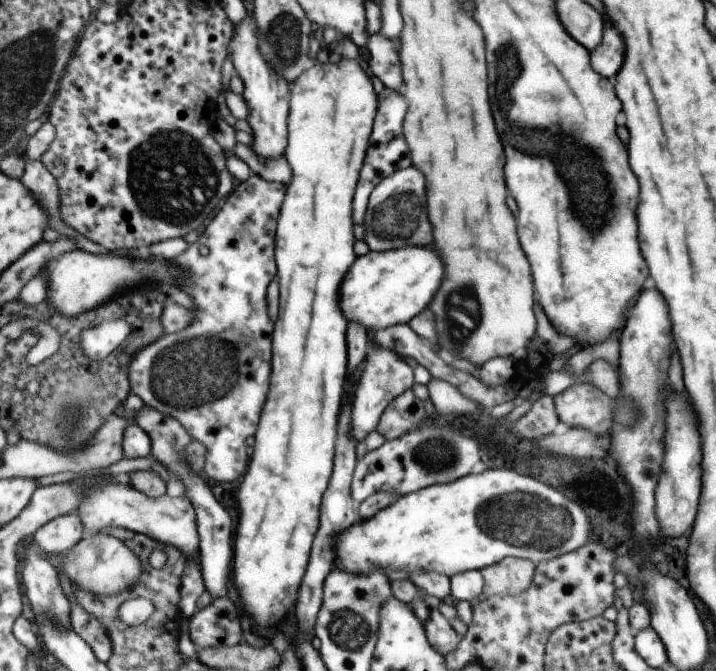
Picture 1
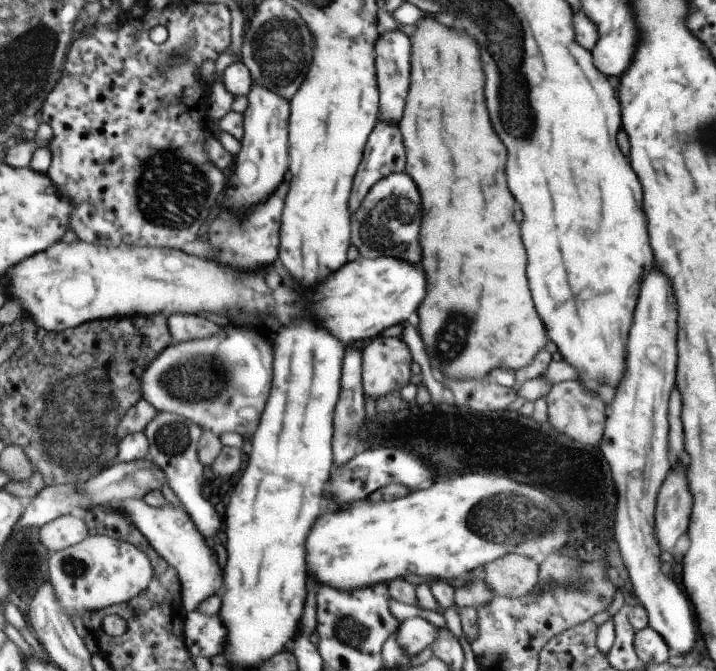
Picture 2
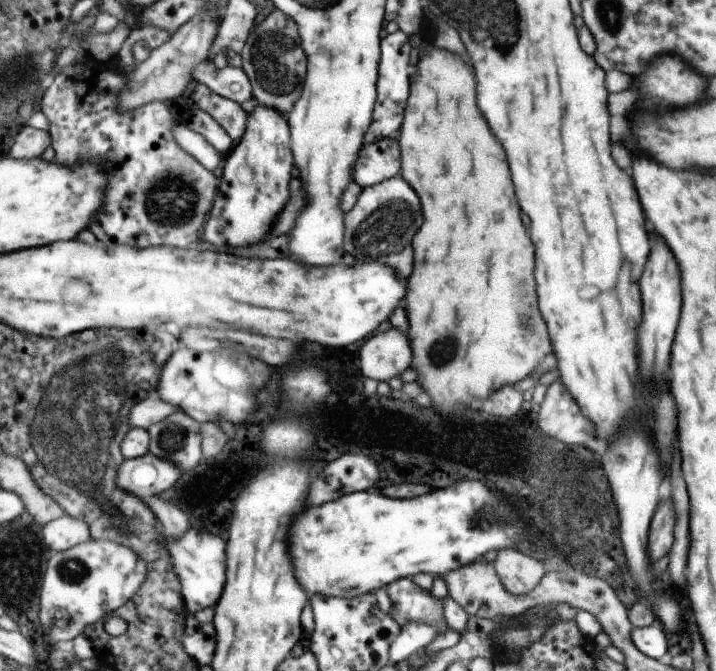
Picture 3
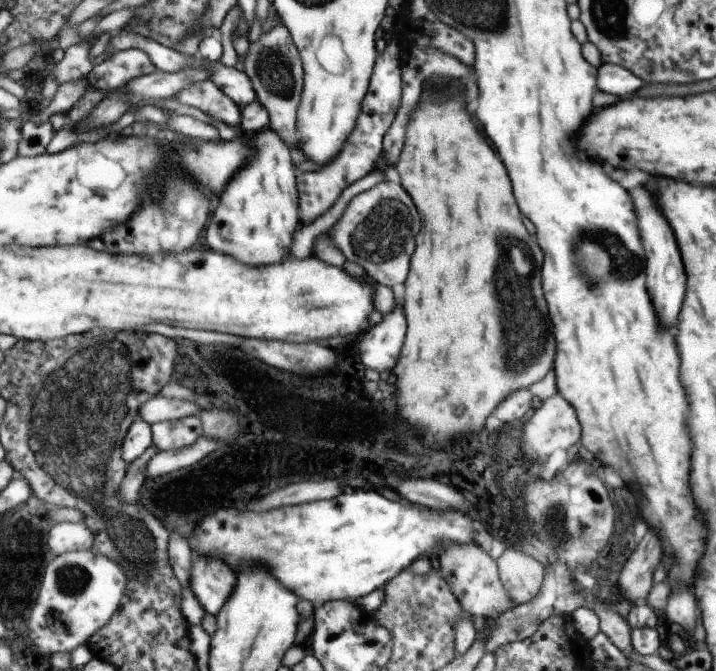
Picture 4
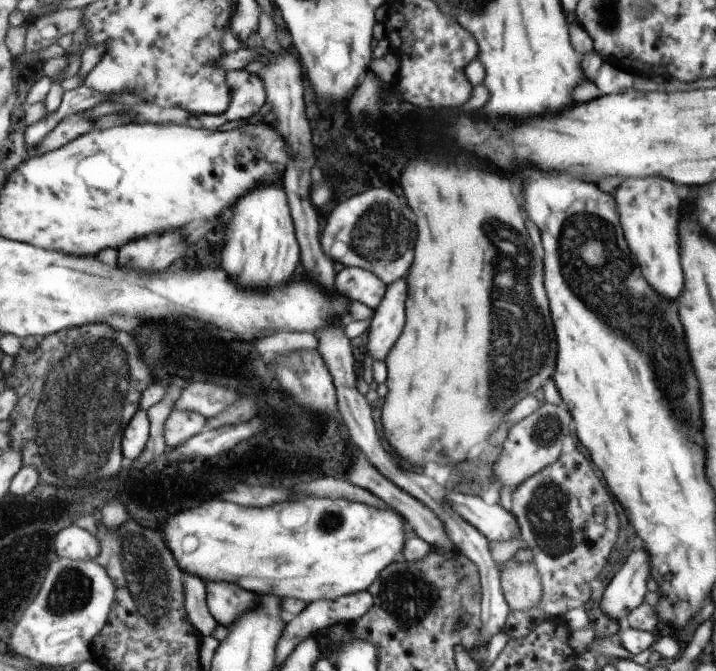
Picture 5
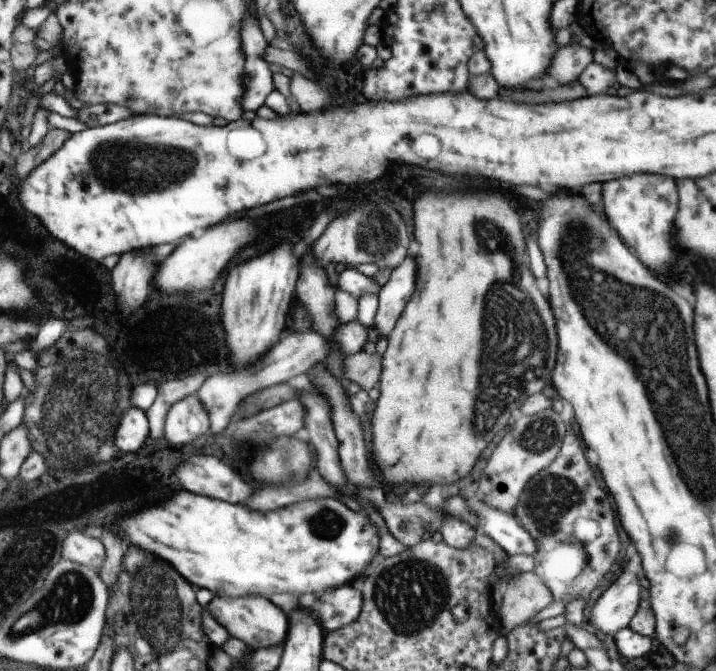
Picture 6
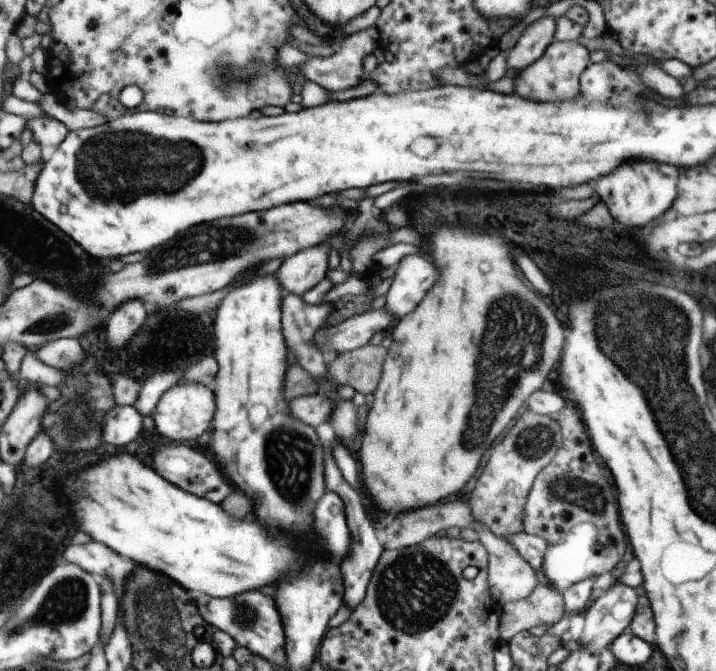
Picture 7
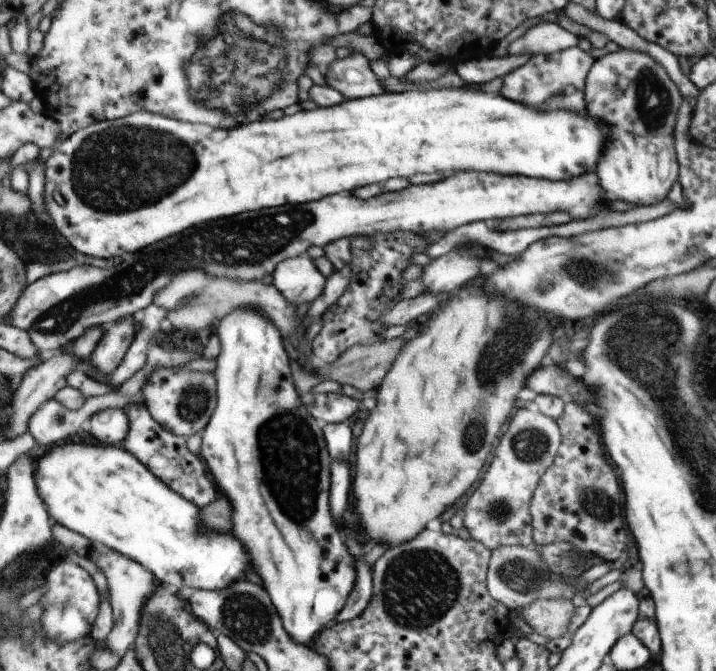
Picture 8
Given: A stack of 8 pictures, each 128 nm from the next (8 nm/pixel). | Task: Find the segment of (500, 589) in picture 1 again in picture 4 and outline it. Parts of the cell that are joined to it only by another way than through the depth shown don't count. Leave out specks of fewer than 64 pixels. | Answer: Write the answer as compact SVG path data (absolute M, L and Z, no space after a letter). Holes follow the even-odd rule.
M509 546L496 560L496 567L503 590L517 605L531 601L543 587L541 563Z

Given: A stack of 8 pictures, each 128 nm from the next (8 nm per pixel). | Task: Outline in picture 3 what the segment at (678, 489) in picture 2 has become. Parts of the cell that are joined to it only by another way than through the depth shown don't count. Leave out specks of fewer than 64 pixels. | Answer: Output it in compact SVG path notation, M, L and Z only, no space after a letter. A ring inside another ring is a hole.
M665 500L659 506L659 514L653 514L653 538L649 538L649 554L653 554L653 560L659 560L669 552L673 544L673 524L671 502Z

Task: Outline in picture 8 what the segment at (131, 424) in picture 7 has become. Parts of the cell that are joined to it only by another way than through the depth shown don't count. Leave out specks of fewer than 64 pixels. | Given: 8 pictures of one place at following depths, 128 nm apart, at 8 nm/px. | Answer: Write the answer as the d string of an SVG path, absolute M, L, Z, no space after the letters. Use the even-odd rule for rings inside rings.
M111 407L93 414L87 432L103 445L119 447L128 437L129 427L128 414L123 409Z

